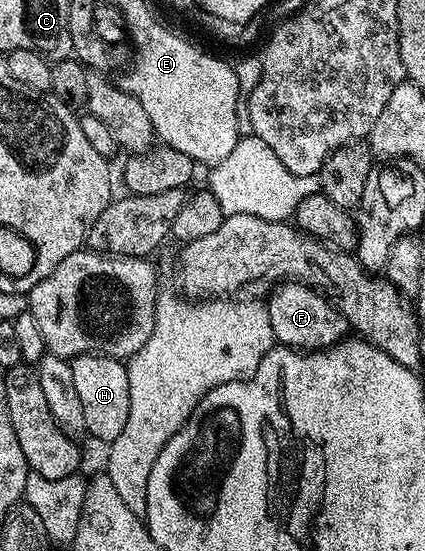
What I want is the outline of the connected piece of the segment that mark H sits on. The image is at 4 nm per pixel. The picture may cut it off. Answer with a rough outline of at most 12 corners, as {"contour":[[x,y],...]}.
{"contour":[[120,358],[69,362],[87,433],[115,441],[129,419]]}

